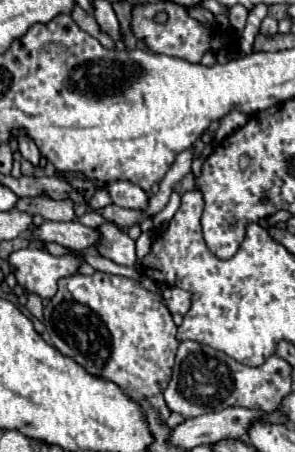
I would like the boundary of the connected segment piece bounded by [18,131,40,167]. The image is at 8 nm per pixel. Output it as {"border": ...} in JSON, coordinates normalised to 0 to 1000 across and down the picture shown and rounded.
{"border":[[[81,290],[68,294],[68,308],[61,308],[61,330],[68,330],[68,343],[75,343],[88,356],[102,356],[115,369],[129,369],[129,356],[136,356],[136,334],[129,334],[129,325],[115,321],[115,312],[88,303],[88,294],[81,294]]]}

